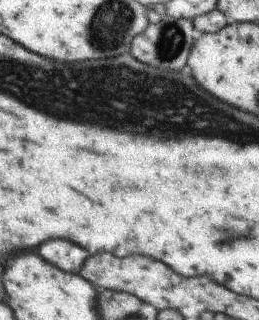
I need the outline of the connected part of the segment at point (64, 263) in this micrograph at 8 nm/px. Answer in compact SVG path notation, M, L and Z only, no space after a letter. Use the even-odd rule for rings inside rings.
M43 241L37 253L51 265L67 273L77 273L87 253L69 241Z

